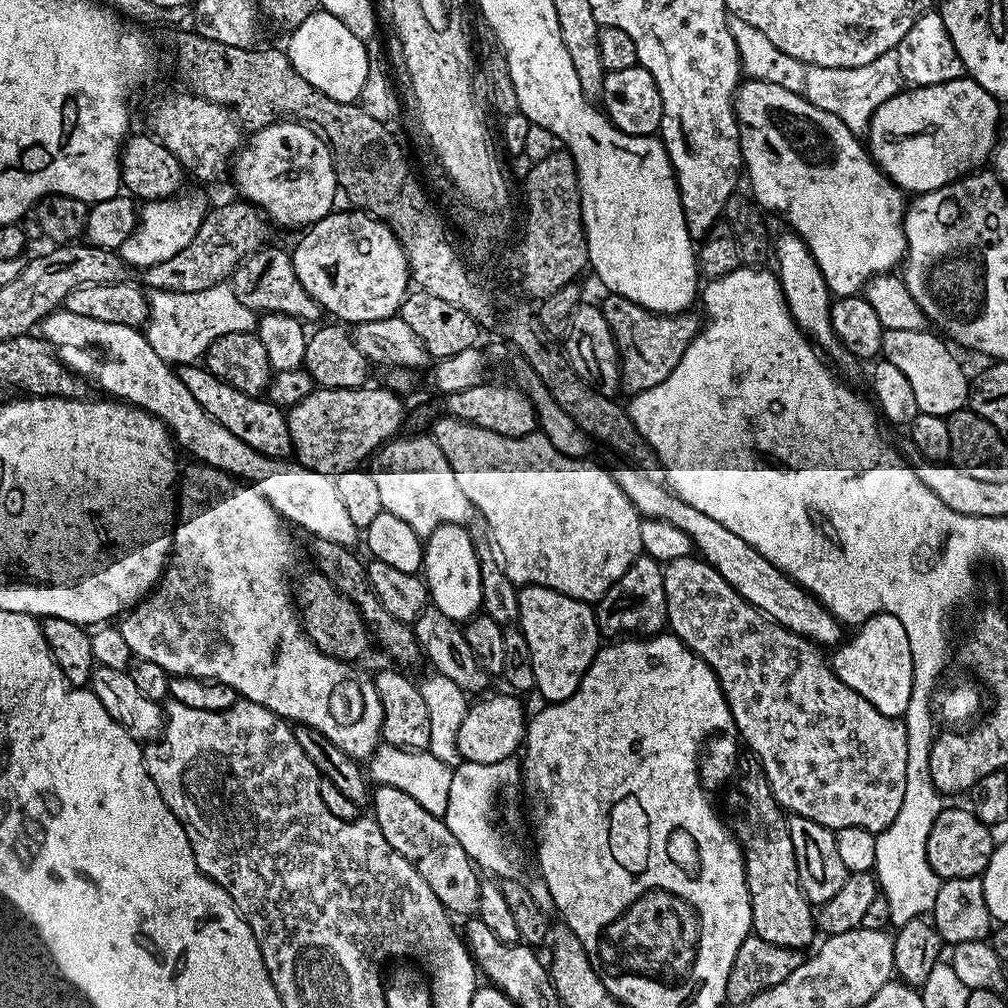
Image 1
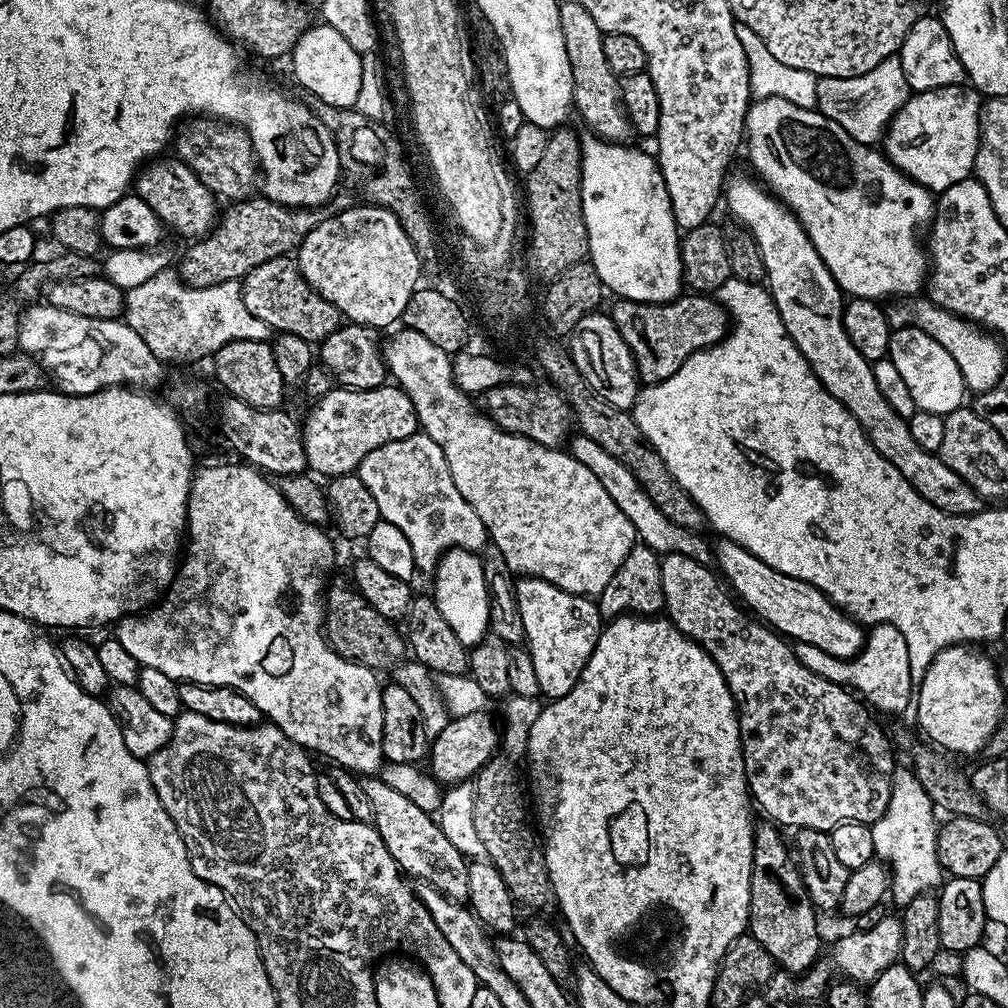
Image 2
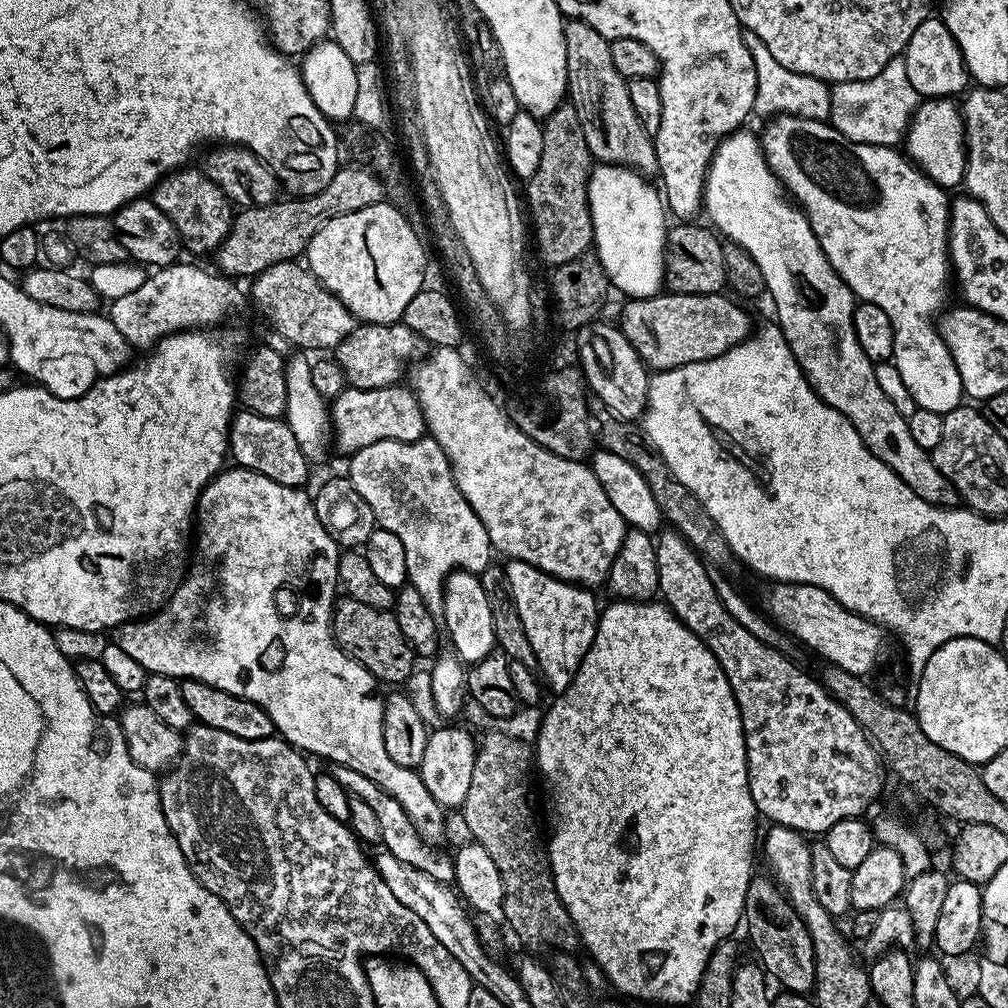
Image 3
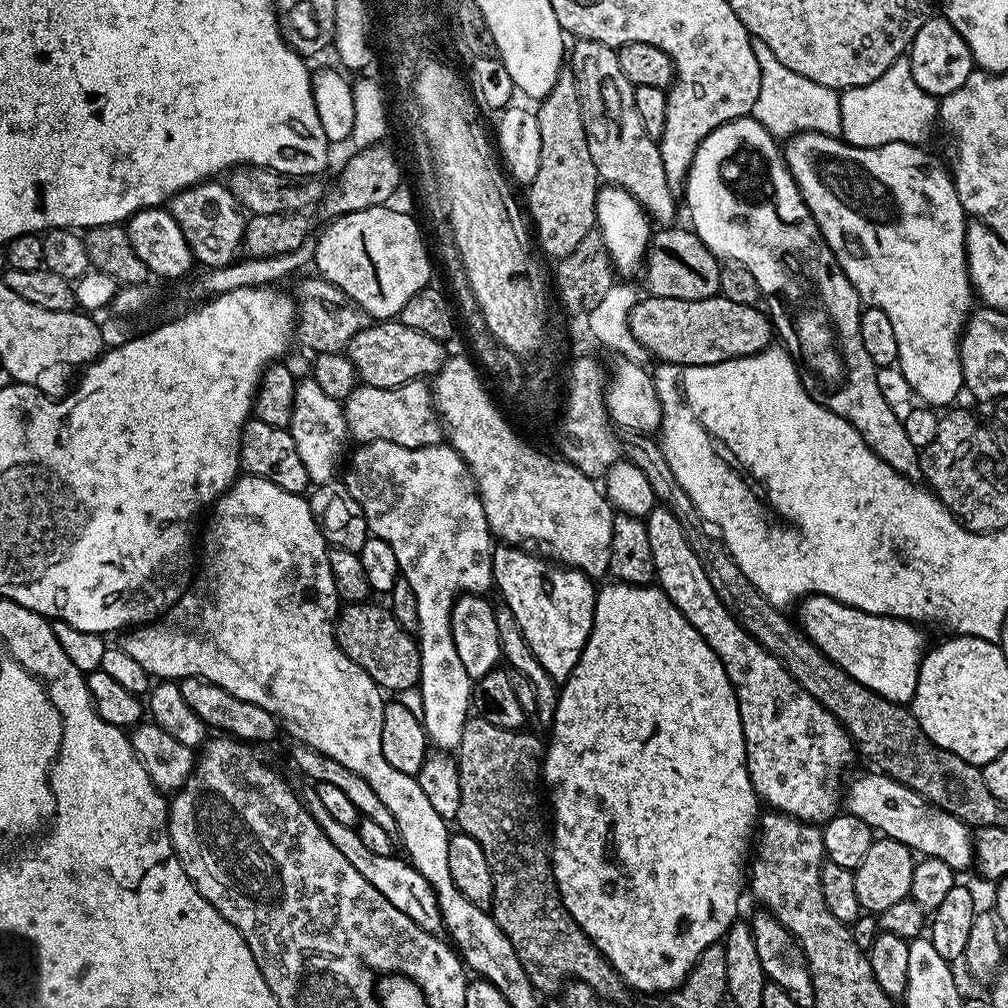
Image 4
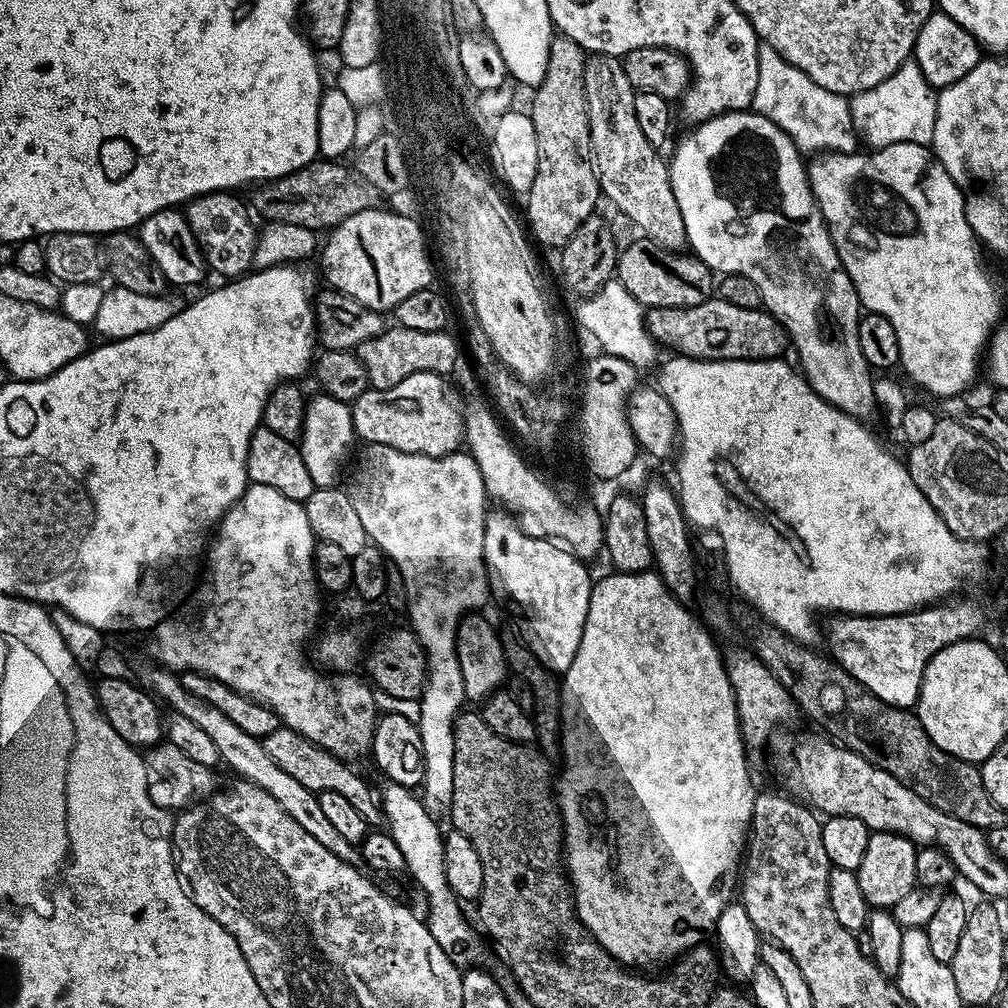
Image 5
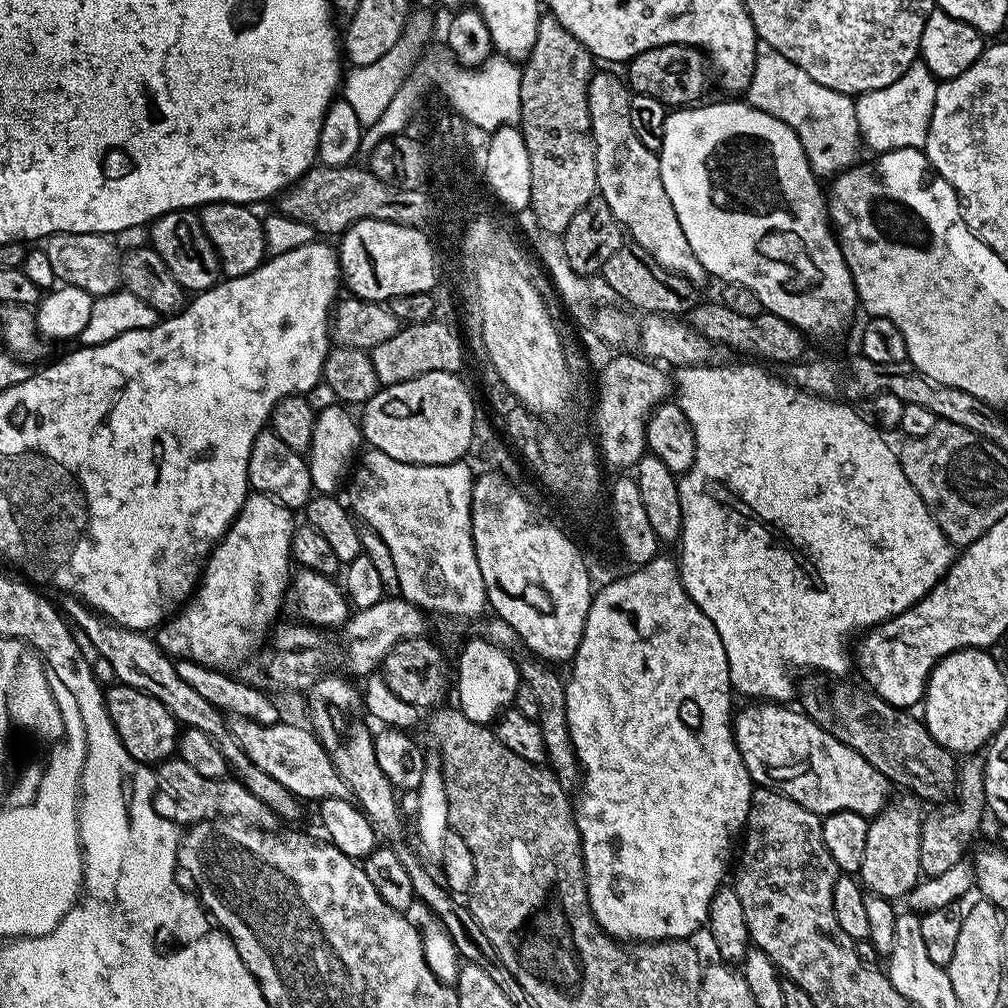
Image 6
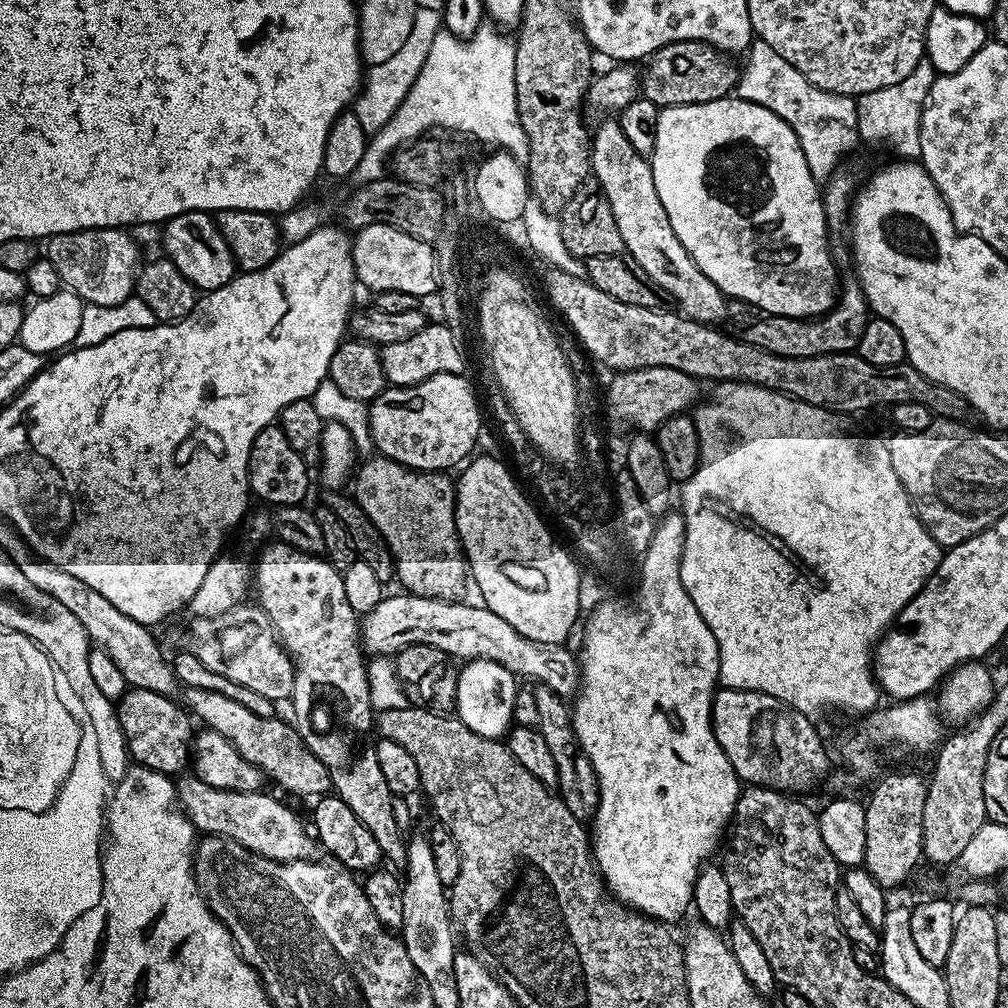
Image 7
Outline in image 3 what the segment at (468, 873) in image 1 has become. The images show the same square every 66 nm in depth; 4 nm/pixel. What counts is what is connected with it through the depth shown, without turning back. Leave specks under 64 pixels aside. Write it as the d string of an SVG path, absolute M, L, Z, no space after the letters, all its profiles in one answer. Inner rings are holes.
M332 764L330 775L348 791L349 796L362 798L362 802L366 802L370 806L370 810L374 810L374 814L378 814L378 826L382 826L380 839L383 847L390 854L394 854L394 858L398 858L398 862L406 862L410 866L430 874L430 878L443 884L451 885L455 881L456 874L452 865L452 856L449 853L439 852L436 846L425 840L414 826L412 819L406 814L403 806L390 794L386 794L386 790L382 790L373 780L366 778L366 774L358 774L358 770L350 770L341 764Z

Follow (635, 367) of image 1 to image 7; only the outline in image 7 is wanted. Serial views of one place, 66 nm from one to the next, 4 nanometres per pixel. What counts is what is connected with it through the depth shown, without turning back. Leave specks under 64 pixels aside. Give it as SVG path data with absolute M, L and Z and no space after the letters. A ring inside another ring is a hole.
M851 283L839 289L836 305L825 312L822 318L796 320L793 316L764 314L756 323L743 329L743 340L758 346L758 350L770 350L770 354L778 354L782 358L814 358L822 354L856 352L860 346L862 330L866 330L870 319L870 309L859 283Z

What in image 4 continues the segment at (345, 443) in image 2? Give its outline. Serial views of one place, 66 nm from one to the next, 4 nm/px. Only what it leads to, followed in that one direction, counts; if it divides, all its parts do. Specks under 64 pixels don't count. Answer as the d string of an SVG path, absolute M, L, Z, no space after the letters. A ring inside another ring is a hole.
M423 379L411 380L397 388L357 386L343 401L348 435L360 444L375 440L394 442L398 446L425 448L442 440L442 425L432 402L432 390Z

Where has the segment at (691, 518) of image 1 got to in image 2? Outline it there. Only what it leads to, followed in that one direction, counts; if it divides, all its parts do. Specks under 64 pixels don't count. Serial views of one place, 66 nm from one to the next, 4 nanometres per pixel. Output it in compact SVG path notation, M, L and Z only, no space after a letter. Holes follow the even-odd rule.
M720 538L717 541L714 544L714 560L718 566L720 563L719 575L753 617L759 618L789 641L810 643L834 658L849 660L859 654L866 637L865 629L843 608L836 607L826 593L810 582L790 578L790 574L782 574L774 570L774 566L766 566L762 558L754 558L750 550L738 546L733 540Z

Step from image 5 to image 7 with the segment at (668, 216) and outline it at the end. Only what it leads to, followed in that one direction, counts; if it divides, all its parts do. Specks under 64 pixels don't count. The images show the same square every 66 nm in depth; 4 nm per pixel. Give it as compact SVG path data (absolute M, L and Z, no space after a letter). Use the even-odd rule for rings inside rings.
M619 119L605 120L608 121L597 132L595 129L590 142L591 175L610 202L610 210L614 210L614 222L618 222L618 234L622 234L624 252L632 256L638 266L642 266L648 279L661 293L669 292L676 299L675 307L689 320L719 325L719 320L723 321L728 314L724 293L714 286L714 282L710 282L710 278L706 278L706 274L702 274L702 270L698 270L686 246L678 242L678 234L674 234L674 226L670 226L670 218L666 218L666 206L662 206L662 198L658 198L651 163L645 156L638 154L634 146L630 146Z

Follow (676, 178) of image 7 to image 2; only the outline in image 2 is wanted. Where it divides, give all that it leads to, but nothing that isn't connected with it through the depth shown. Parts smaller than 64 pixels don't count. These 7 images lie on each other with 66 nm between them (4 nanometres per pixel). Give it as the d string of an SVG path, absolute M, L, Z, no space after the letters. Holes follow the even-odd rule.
M740 176L733 184L731 181L726 188L726 204L728 200L729 210L745 224L741 225L748 235L756 240L764 263L766 287L772 293L772 301L776 303L778 314L794 346L798 346L798 350L808 359L808 365L814 370L826 391L834 394L834 398L838 398L838 402L842 402L842 406L846 406L846 410L854 414L854 418L863 426L874 450L878 450L878 454L882 454L882 458L886 458L886 462L890 462L894 470L898 470L898 474L902 474L902 478L906 478L906 482L910 482L910 486L914 486L914 490L918 490L922 498L926 498L926 502L938 506L938 510L951 512L953 516L977 515L982 508L981 496L961 476L954 474L954 470L950 470L950 466L946 466L946 462L942 462L937 453L928 452L922 446L918 446L918 442L914 442L914 434L910 434L907 419L896 414L894 408L882 396L882 391L878 390L873 365L856 349L854 342L850 342L844 329L845 293L841 292L840 287L834 282L830 270L826 270L826 262L822 262L818 250L814 250L814 242L810 242L804 227L771 192L761 187L755 179L752 180Z

